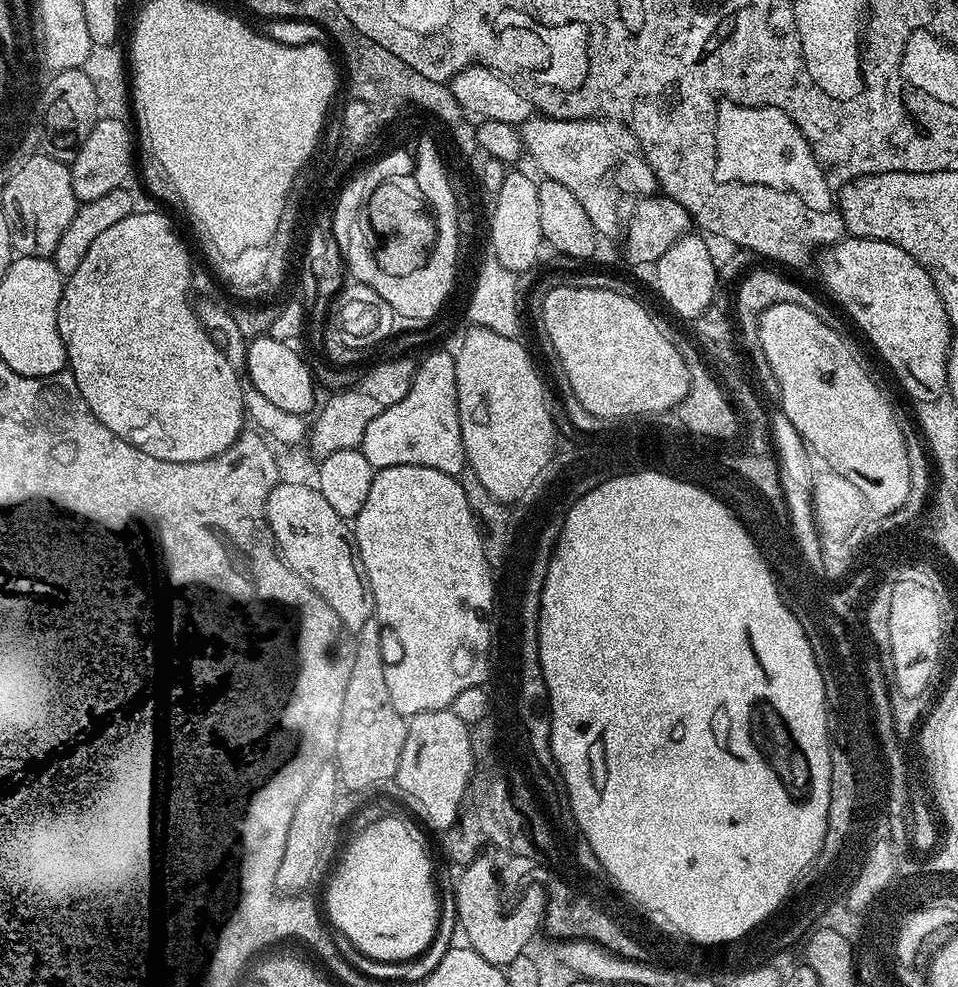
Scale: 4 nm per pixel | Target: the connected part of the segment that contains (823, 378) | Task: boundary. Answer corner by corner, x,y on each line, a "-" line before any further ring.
775,304
766,309
760,315
760,325
758,326
758,338
760,339
760,349
762,354
766,354
766,362
770,362
770,370
774,370
774,378
780,387
778,393
779,411
786,414
786,418
790,418
790,422
794,422
794,430
798,430
798,434
808,445
809,449
817,457
818,455
824,459
823,463
829,468
840,468
840,479
849,479
855,481
858,486
858,493
865,496
866,499
872,500
872,504
876,504
876,508
880,508
880,512
891,514
894,510
898,510
898,506
902,506
904,494
908,489
907,461
904,458
904,447
901,441
904,438
901,421
896,421
896,412
892,409
890,401
884,397
884,392
868,377
868,372
862,365
856,361
854,353
848,349
846,341
840,337
841,333
835,328
831,328
826,322
822,322
822,318
818,318
818,314
810,314
810,310
806,310
806,306
794,306
793,304

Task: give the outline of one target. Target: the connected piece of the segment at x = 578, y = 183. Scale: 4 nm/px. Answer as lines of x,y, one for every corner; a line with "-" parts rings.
536,116
519,125
518,131
523,151
532,155
541,172
539,175
562,182
562,186
582,202
601,237
612,236
619,228
621,231
620,199
623,196
648,198
657,191
656,176
640,151
635,134
619,120
549,120

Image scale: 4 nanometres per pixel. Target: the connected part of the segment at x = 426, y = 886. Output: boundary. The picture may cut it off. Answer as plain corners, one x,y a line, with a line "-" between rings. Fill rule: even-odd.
385,814
380,821
357,831
352,837
352,845
345,850
324,896
324,904
328,907
327,923
333,929
336,927
339,935
350,938
350,942
366,953
369,960
413,960
430,946
440,918
438,888
432,885
428,852
416,837
415,830
402,817
392,814

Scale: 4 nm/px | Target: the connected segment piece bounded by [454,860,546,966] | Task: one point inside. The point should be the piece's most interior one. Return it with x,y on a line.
500,939

